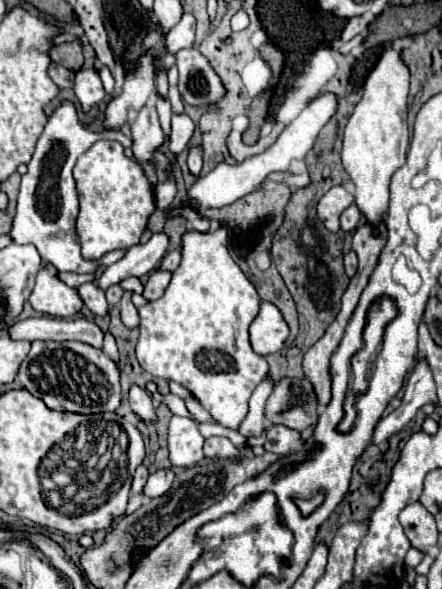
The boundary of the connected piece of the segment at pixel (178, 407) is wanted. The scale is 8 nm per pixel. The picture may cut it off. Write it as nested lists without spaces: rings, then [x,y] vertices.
[[[168,394],[168,396],[160,396],[160,400],[176,414],[176,416],[186,416],[186,418],[192,418],[192,414],[188,412],[188,408],[186,408],[186,404],[184,404],[184,400],[180,400],[178,396],[174,396],[174,394]]]

